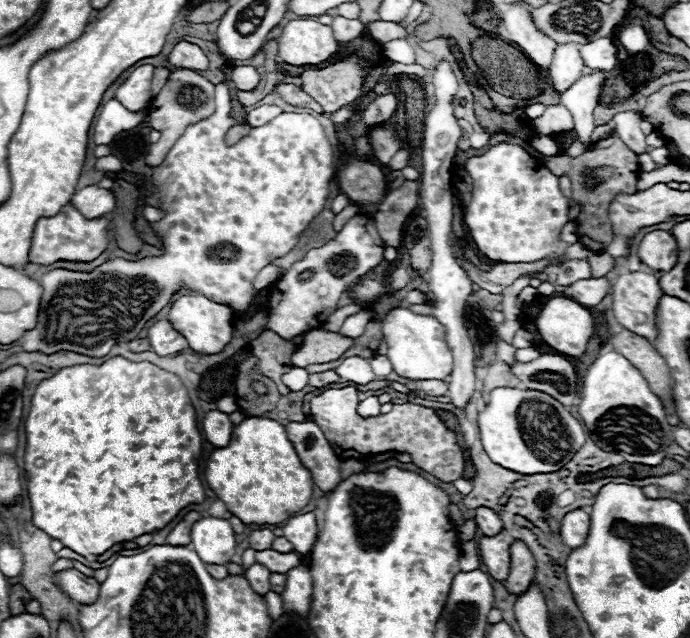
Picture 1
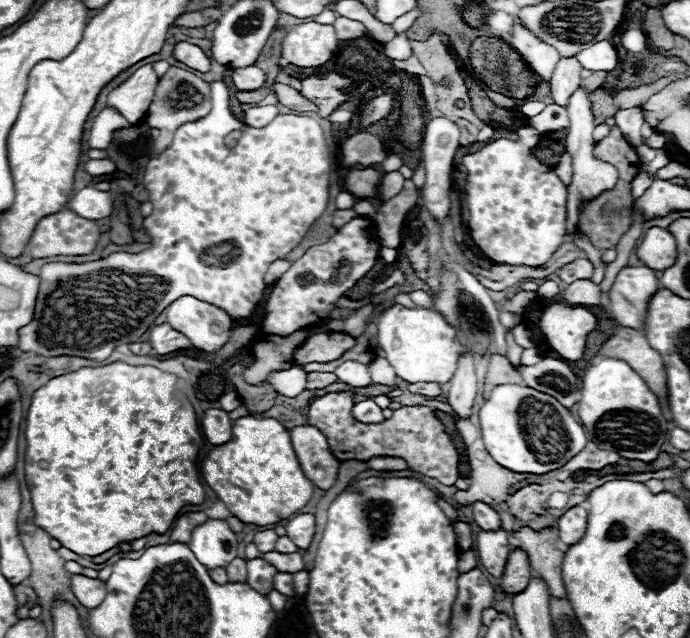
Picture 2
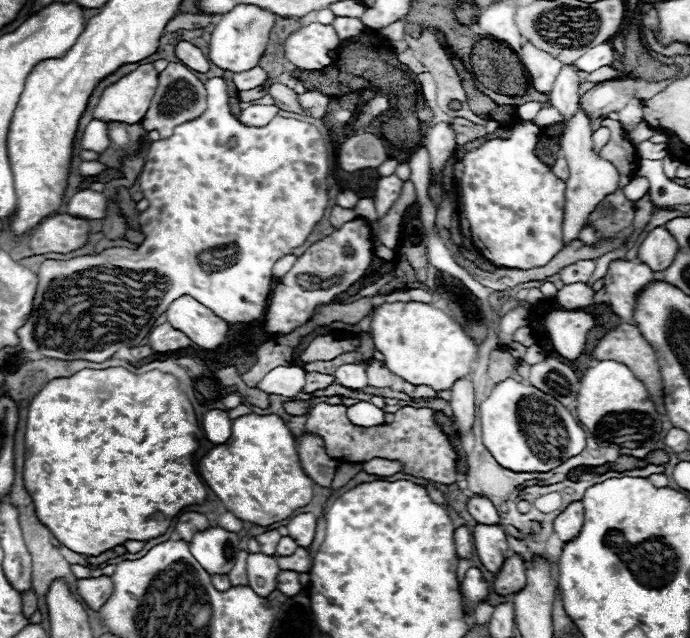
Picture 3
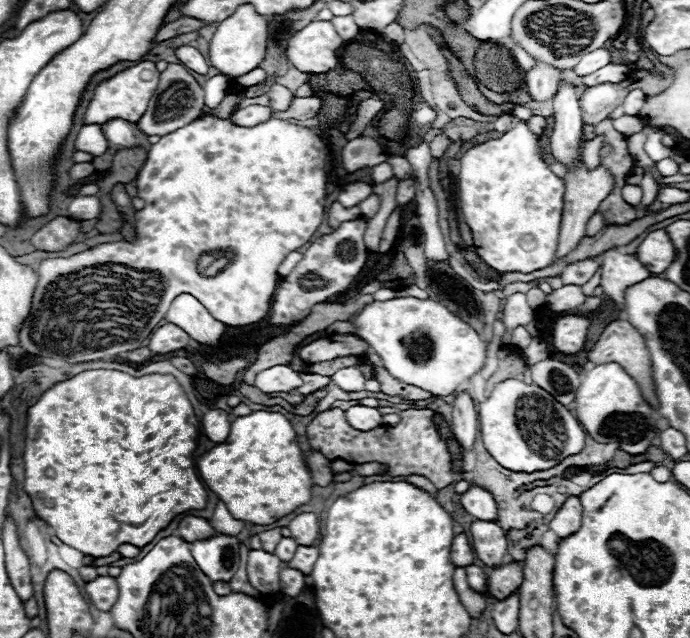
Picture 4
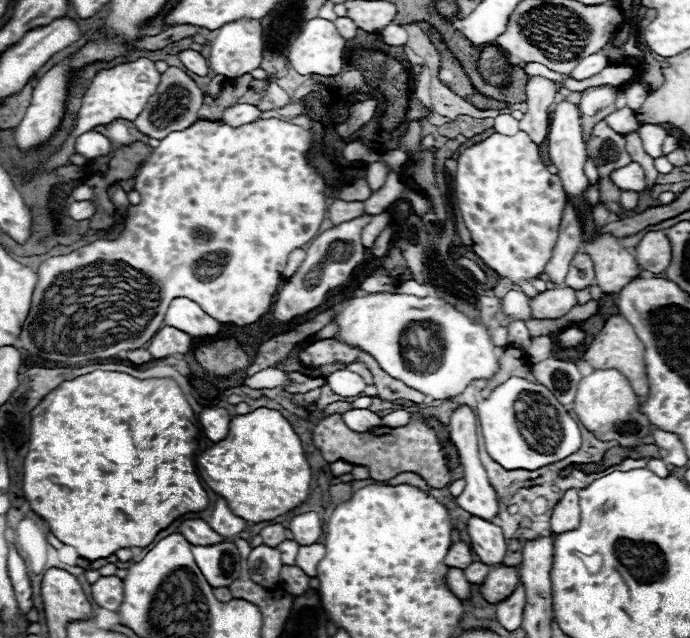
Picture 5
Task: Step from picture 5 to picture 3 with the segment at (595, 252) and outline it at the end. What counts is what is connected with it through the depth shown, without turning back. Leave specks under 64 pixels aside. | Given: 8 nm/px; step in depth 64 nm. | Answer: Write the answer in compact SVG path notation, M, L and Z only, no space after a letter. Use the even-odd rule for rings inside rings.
M616 260L604 276L606 294L610 296L610 308L624 322L634 324L636 296L654 282L654 272L646 264L630 260Z

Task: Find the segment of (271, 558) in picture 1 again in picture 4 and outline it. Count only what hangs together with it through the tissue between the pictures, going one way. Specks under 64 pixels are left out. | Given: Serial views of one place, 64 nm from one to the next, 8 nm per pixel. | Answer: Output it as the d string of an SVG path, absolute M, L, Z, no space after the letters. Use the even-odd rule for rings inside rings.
M298 546L294 558L290 562L286 562L284 566L292 566L292 568L300 570L302 574L310 574L312 568L314 568L314 562L318 558L318 554L320 554L318 546Z

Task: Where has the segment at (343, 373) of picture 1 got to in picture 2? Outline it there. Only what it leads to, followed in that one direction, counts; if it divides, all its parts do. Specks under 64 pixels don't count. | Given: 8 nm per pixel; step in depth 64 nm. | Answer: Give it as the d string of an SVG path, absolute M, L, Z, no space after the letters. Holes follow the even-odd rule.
M346 360L344 364L340 364L340 366L336 368L334 374L338 376L340 382L344 382L344 384L348 384L348 386L354 386L354 388L364 388L364 386L370 386L370 384L372 384L368 366L362 364L362 362Z

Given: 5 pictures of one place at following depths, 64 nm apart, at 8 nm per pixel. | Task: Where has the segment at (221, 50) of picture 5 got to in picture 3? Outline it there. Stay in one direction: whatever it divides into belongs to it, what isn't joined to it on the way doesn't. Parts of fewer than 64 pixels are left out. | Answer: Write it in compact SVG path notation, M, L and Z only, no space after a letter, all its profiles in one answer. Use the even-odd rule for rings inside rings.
M238 4L230 12L220 16L220 22L216 24L210 40L210 62L214 62L222 70L230 72L244 72L254 66L258 66L266 46L268 46L268 36L274 26L276 14L270 10L262 10L254 4Z

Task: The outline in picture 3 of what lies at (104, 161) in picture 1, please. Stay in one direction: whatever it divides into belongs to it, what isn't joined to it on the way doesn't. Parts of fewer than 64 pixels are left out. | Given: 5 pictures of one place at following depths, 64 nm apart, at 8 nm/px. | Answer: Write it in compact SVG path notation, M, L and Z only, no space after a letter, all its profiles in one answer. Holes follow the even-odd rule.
M82 161L78 172L83 176L95 176L106 169L107 167L99 161Z

